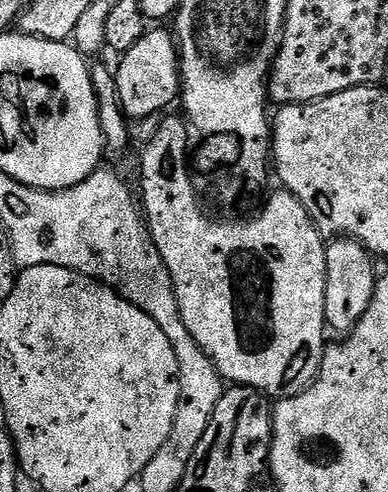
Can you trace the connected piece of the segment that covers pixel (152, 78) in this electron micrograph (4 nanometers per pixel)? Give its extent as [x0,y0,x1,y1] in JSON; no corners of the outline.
[114,26,180,121]

